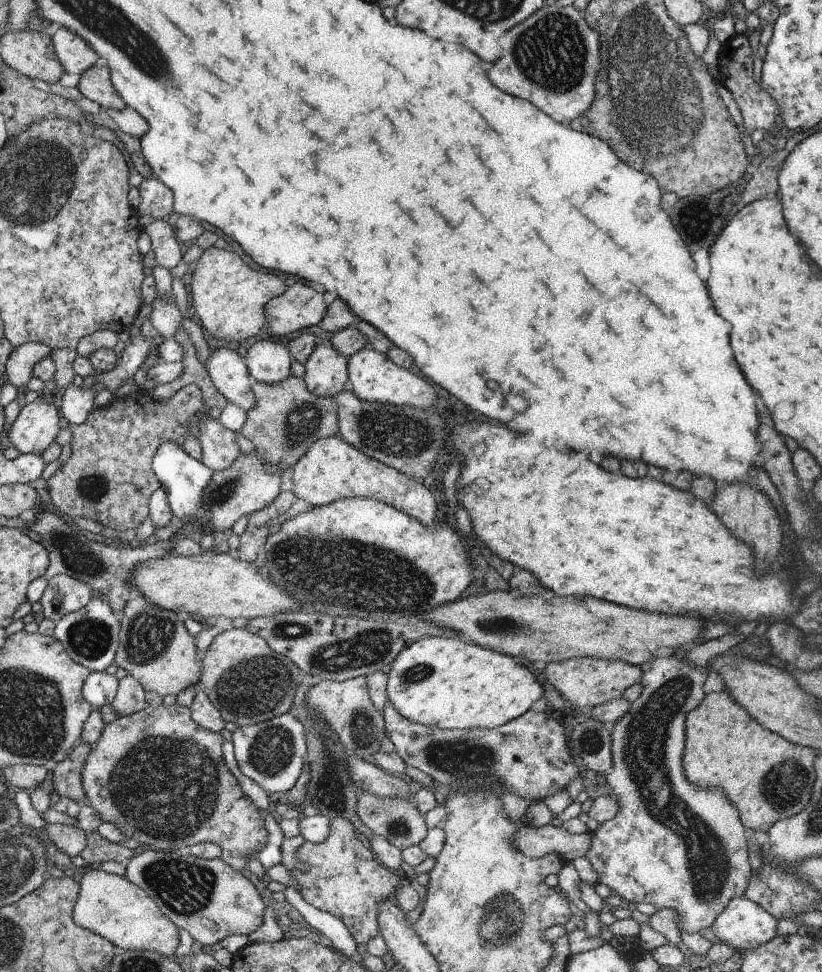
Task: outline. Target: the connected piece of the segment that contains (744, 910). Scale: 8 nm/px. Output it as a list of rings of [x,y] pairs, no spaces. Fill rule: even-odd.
[[[733,898],[717,914],[711,930],[729,948],[731,946],[757,946],[775,938],[777,922],[765,914],[757,904],[745,898]]]

